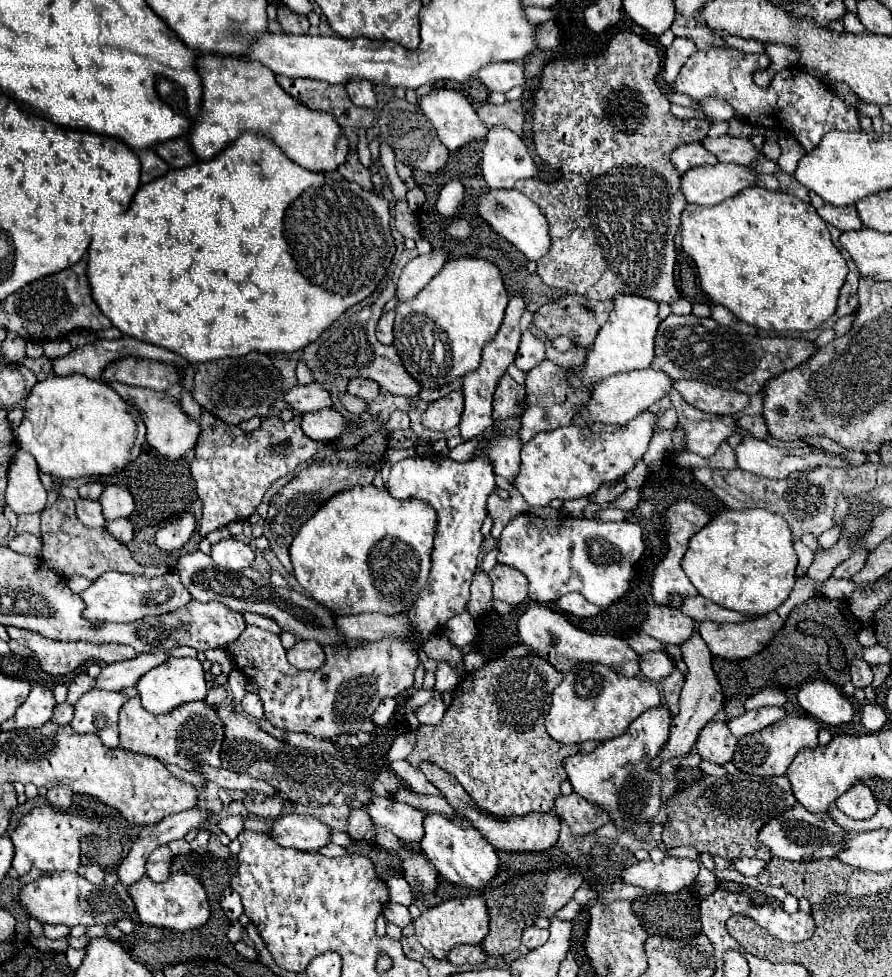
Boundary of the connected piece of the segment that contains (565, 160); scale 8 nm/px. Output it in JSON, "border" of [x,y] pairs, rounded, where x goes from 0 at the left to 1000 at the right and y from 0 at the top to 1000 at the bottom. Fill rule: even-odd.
{"border":[[[697,32],[691,34],[679,50],[677,56],[666,56],[666,58],[648,58],[648,60],[623,60],[617,62],[610,73],[608,73],[608,89],[599,99],[599,148],[603,161],[630,175],[630,183],[623,187],[610,187],[610,185],[583,185],[578,191],[592,200],[596,206],[605,210],[610,220],[614,222],[617,228],[617,243],[619,243],[619,253],[610,265],[603,267],[603,281],[605,286],[623,296],[632,296],[639,300],[655,302],[659,306],[684,307],[691,298],[713,298],[713,302],[726,302],[729,306],[735,306],[738,310],[756,310],[762,302],[756,292],[756,269],[758,269],[758,253],[756,253],[756,241],[762,230],[762,218],[767,216],[769,208],[767,202],[762,200],[762,179],[751,167],[751,155],[756,155],[760,148],[776,146],[776,144],[787,144],[794,138],[794,124],[791,122],[760,122],[751,116],[751,105],[735,87],[735,77],[740,73],[740,58],[735,54],[735,48],[724,44],[717,36],[709,32]]]}

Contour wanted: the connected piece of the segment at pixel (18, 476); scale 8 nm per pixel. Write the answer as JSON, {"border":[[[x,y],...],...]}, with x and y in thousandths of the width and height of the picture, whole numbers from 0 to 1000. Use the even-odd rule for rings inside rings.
{"border":[[[20,462],[11,476],[7,515],[18,527],[43,525],[52,519],[52,501],[43,488],[40,470],[29,462]]]}

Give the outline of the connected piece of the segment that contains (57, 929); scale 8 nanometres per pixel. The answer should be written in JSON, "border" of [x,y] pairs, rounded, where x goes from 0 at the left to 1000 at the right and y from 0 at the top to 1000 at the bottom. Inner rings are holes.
{"border":[[[49,947],[49,957],[54,959],[54,961],[70,961],[70,959],[74,959],[78,955],[78,949],[76,947]]]}

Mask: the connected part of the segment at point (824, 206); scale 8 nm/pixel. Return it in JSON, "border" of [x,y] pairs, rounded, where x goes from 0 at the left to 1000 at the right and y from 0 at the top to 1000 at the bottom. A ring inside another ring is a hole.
{"border":[[[908,198],[908,208],[913,210],[915,218],[928,228],[935,230],[942,236],[960,236],[966,232],[964,222],[960,218],[957,210],[948,210],[948,212],[933,212],[930,208],[924,208],[924,204],[919,204],[915,198]]]}

